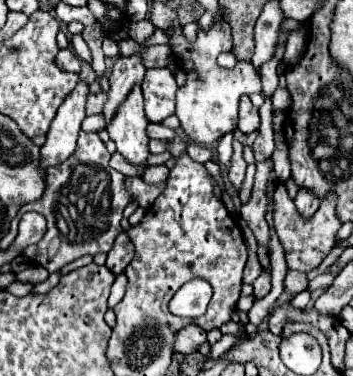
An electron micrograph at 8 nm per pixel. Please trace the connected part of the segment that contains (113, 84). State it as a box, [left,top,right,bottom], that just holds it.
[104,53,146,121]

